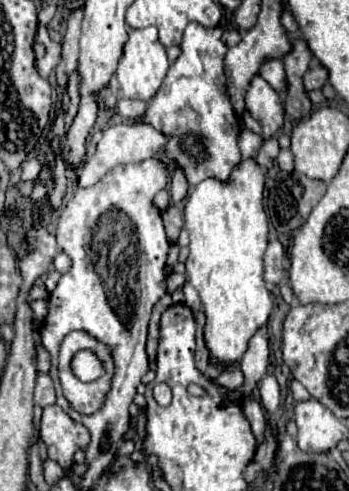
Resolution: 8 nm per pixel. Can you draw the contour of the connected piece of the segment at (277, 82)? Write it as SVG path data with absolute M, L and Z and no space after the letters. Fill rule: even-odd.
M282 60L264 62L264 66L260 68L260 76L262 76L276 92L286 90L286 74L284 74L284 64L282 64Z

